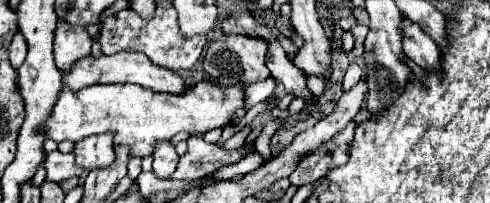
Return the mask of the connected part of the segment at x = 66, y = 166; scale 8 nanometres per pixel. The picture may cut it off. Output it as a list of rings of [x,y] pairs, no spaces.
[[[50,151],[46,155],[46,161],[44,161],[44,167],[46,167],[46,179],[48,181],[54,181],[54,183],[60,183],[64,179],[70,179],[70,177],[80,177],[82,171],[74,165],[74,155],[66,155],[62,151]]]

